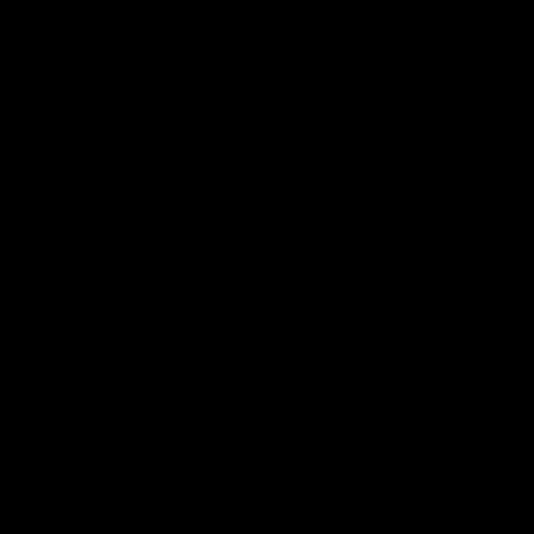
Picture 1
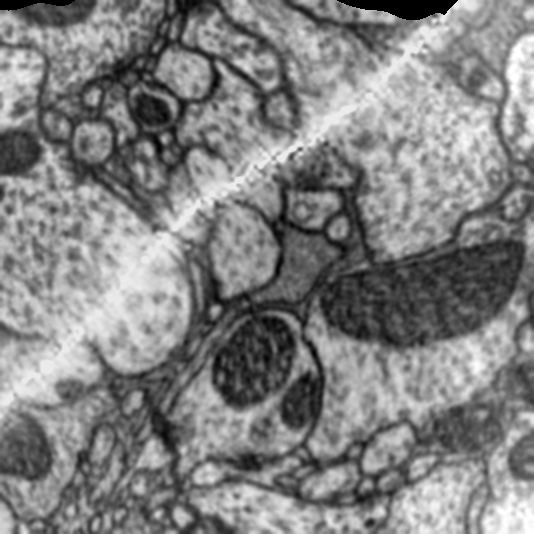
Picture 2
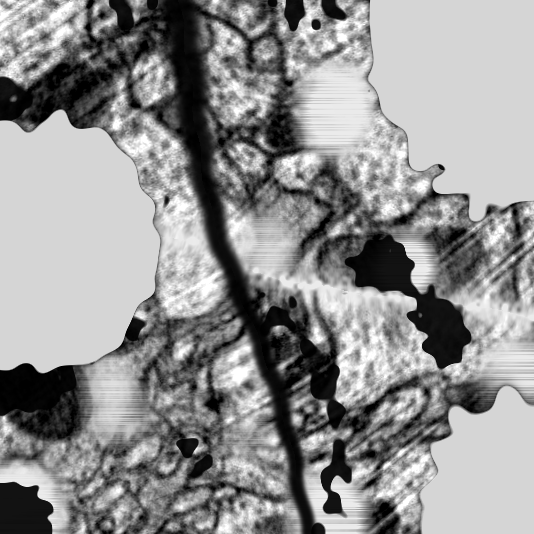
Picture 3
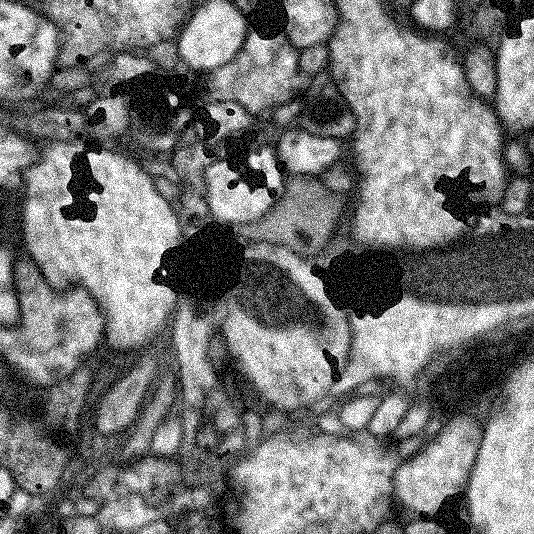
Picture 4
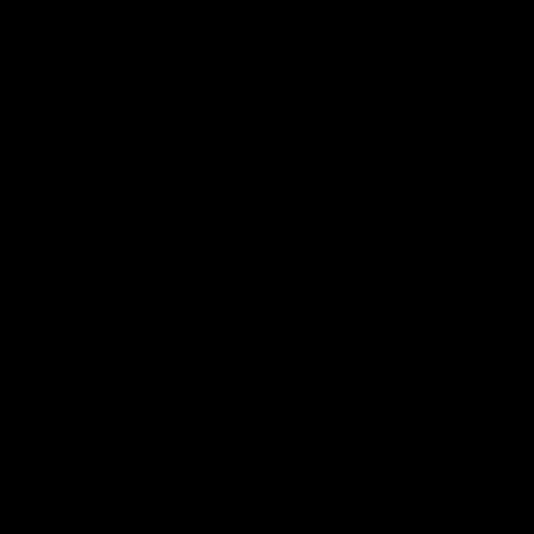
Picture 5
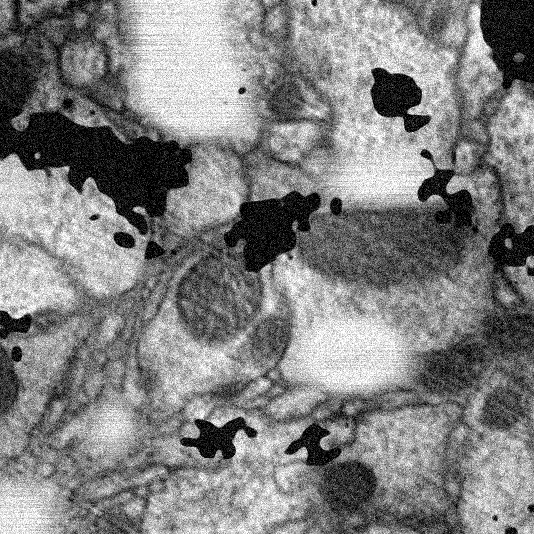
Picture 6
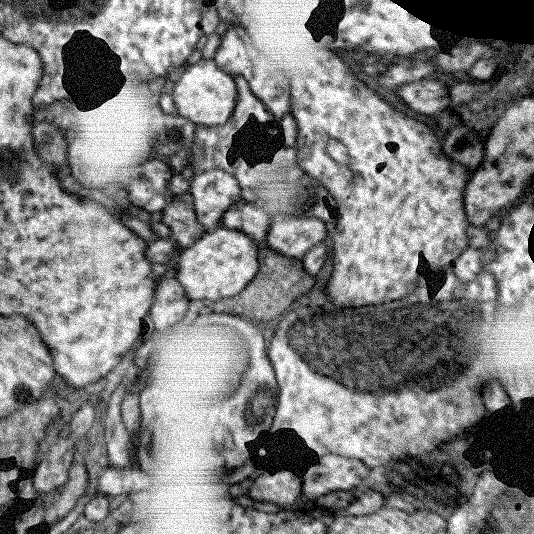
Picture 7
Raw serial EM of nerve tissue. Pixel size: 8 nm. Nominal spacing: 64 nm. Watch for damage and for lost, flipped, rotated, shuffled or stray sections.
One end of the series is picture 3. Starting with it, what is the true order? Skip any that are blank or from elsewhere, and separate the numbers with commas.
3, 6, 2, 7, 4

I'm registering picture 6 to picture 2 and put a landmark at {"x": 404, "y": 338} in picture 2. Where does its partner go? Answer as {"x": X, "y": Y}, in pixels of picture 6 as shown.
{"x": 379, "y": 283}

